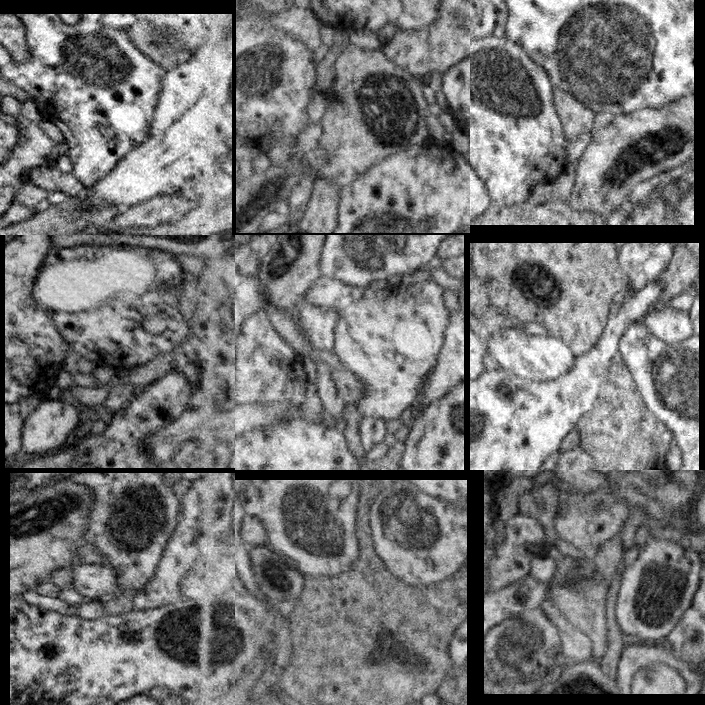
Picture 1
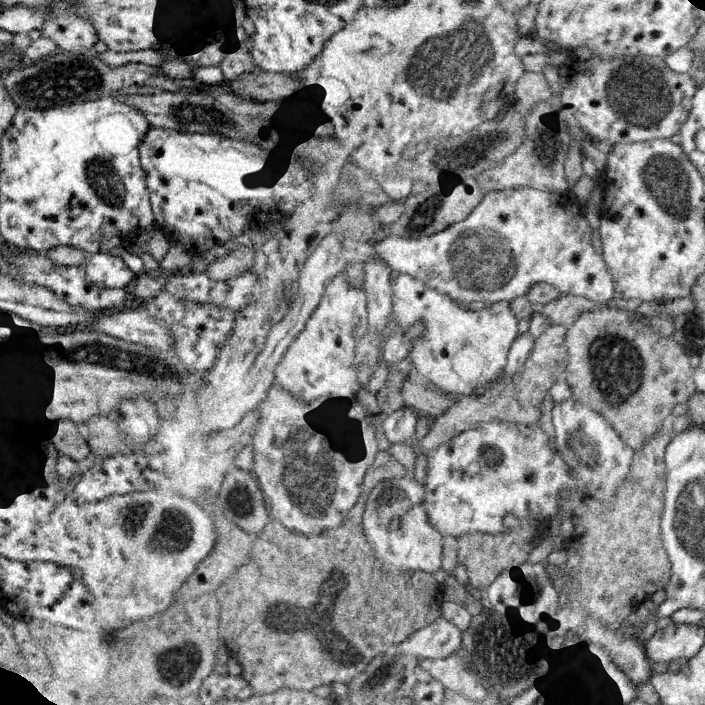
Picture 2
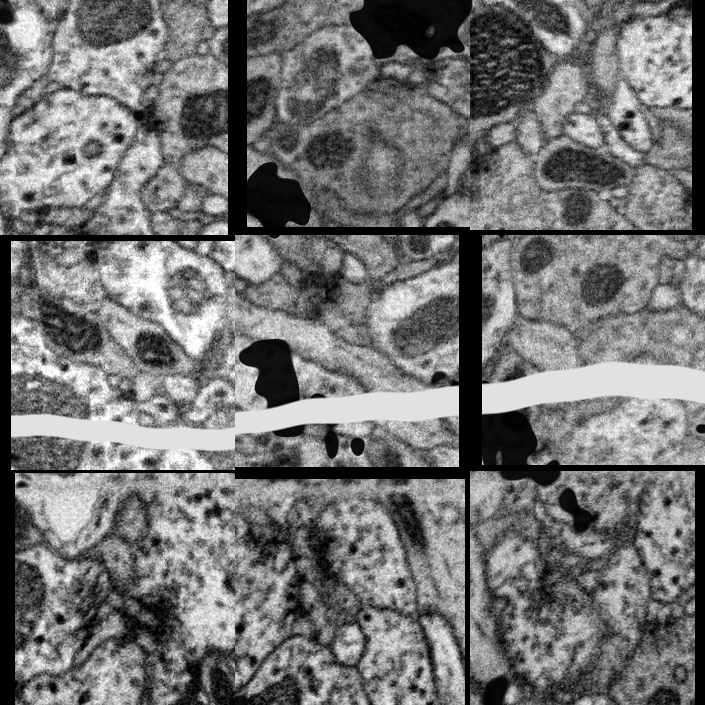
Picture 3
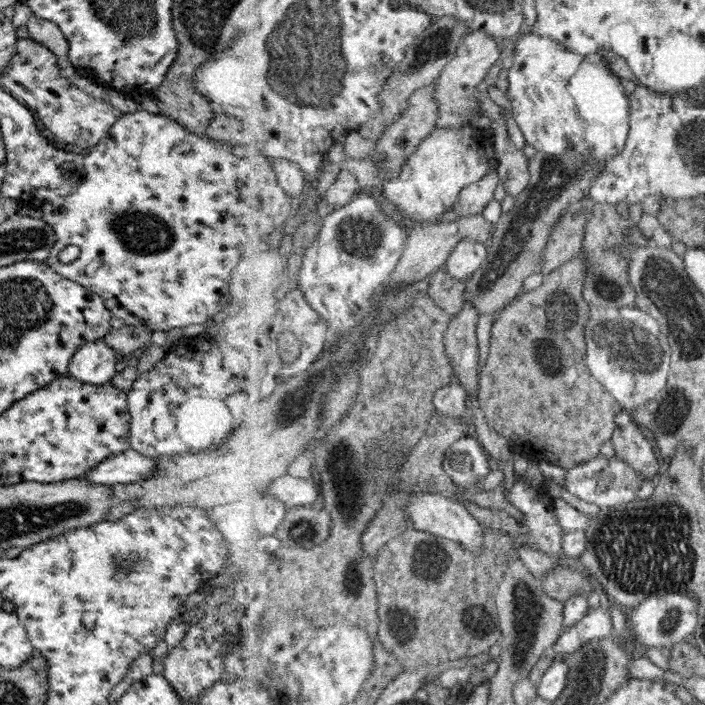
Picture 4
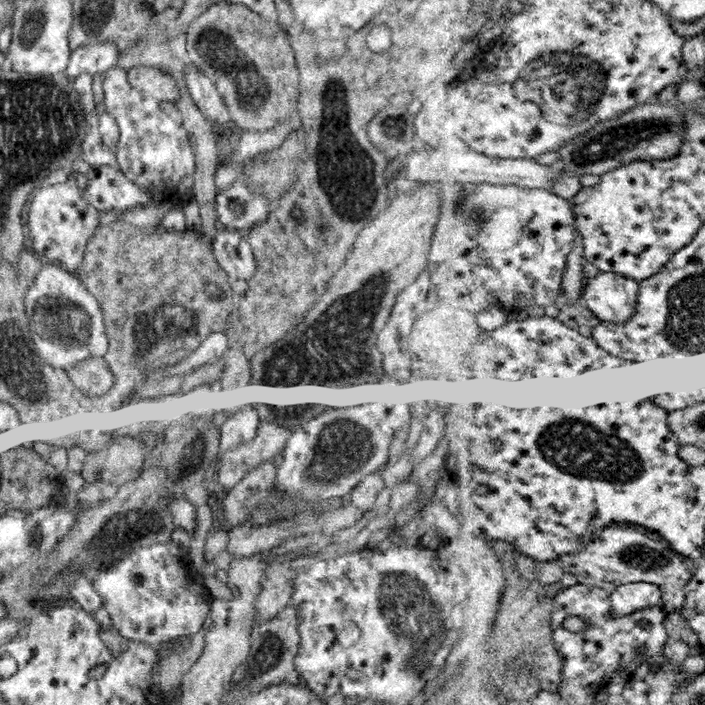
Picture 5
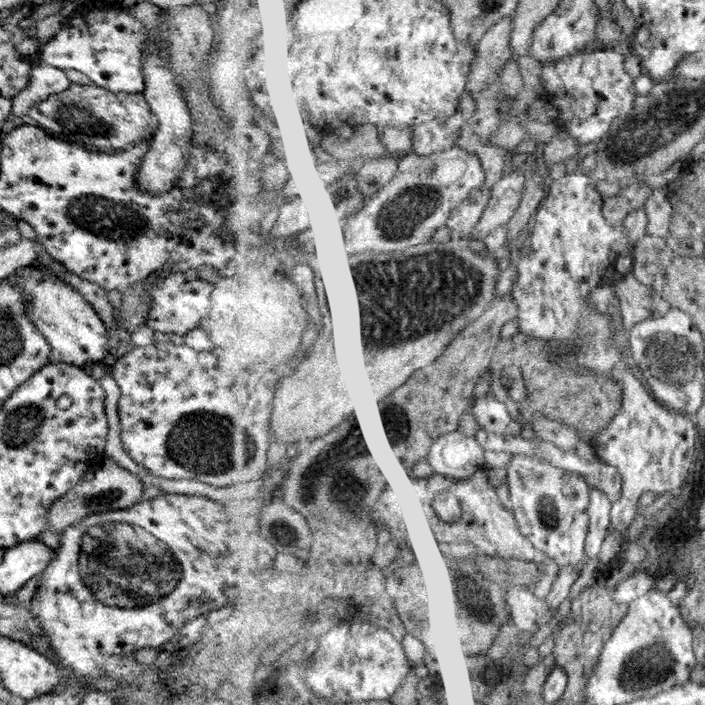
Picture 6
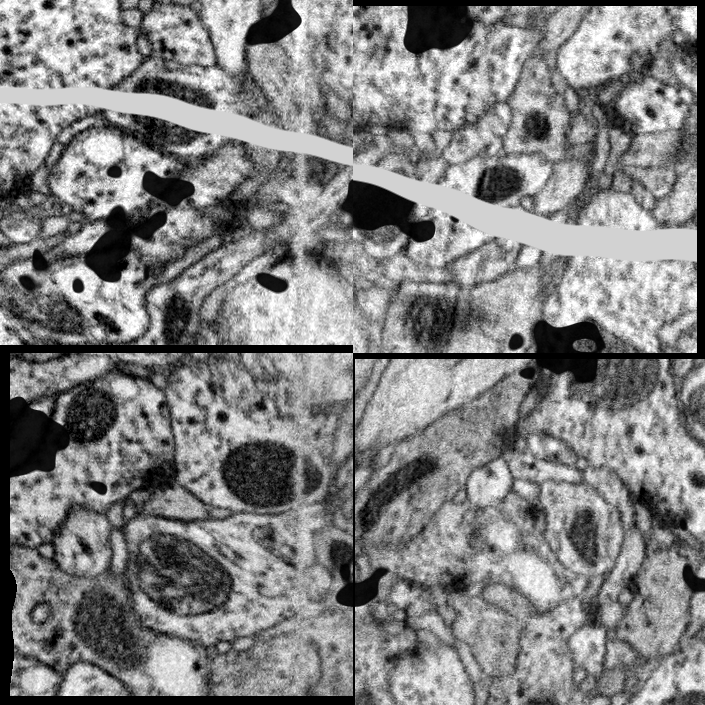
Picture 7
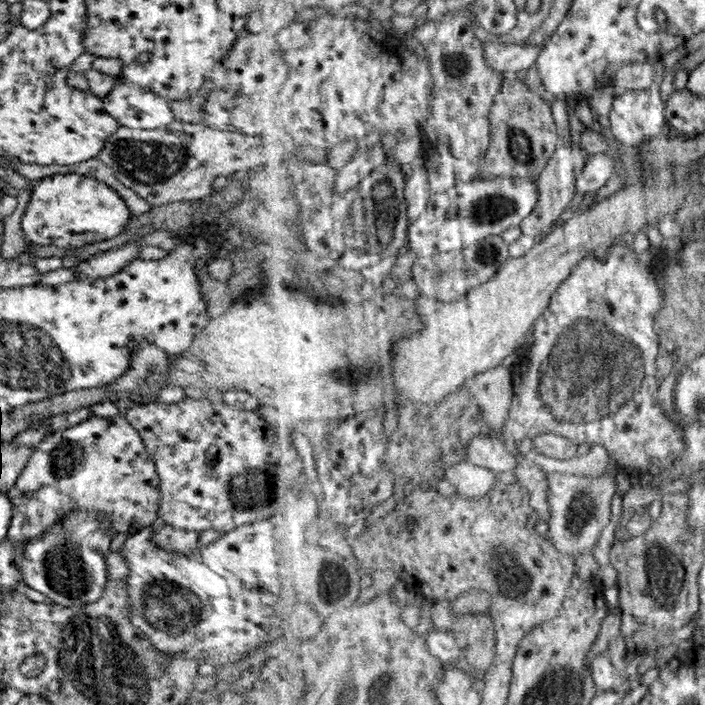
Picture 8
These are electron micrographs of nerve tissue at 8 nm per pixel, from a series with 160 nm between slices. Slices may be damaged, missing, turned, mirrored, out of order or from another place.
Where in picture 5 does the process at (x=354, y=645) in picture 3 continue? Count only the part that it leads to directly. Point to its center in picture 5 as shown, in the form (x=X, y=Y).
(x=611, y=296)

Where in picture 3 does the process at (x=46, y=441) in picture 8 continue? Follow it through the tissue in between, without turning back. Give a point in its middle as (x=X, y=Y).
(x=396, y=668)

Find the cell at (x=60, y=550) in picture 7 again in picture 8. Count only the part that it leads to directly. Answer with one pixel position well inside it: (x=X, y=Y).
(x=66, y=565)

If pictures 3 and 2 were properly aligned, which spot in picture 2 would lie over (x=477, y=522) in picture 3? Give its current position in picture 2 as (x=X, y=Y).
(x=146, y=430)

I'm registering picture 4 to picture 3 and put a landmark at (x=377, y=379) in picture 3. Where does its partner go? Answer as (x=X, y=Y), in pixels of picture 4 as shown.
(x=323, y=417)

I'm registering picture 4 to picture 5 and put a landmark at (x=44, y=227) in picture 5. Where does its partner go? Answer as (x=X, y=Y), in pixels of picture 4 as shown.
(x=655, y=450)

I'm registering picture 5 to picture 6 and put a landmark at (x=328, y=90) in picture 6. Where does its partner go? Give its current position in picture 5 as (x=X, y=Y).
(x=402, y=585)

